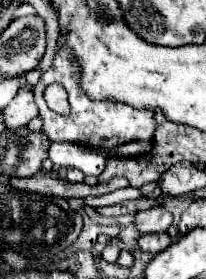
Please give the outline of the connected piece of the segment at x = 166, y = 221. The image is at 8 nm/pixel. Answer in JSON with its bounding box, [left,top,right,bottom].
[136,206,172,234]

